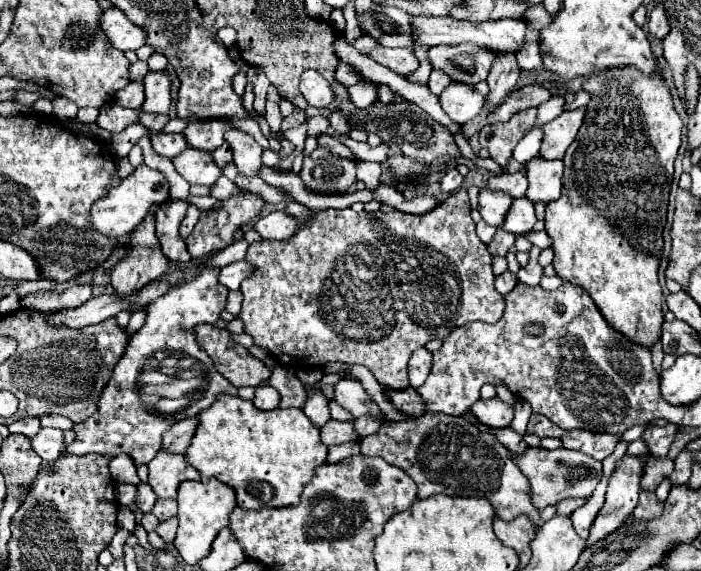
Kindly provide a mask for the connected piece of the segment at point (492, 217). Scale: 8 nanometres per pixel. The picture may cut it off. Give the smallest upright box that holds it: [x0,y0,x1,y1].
[479,189,511,227]

